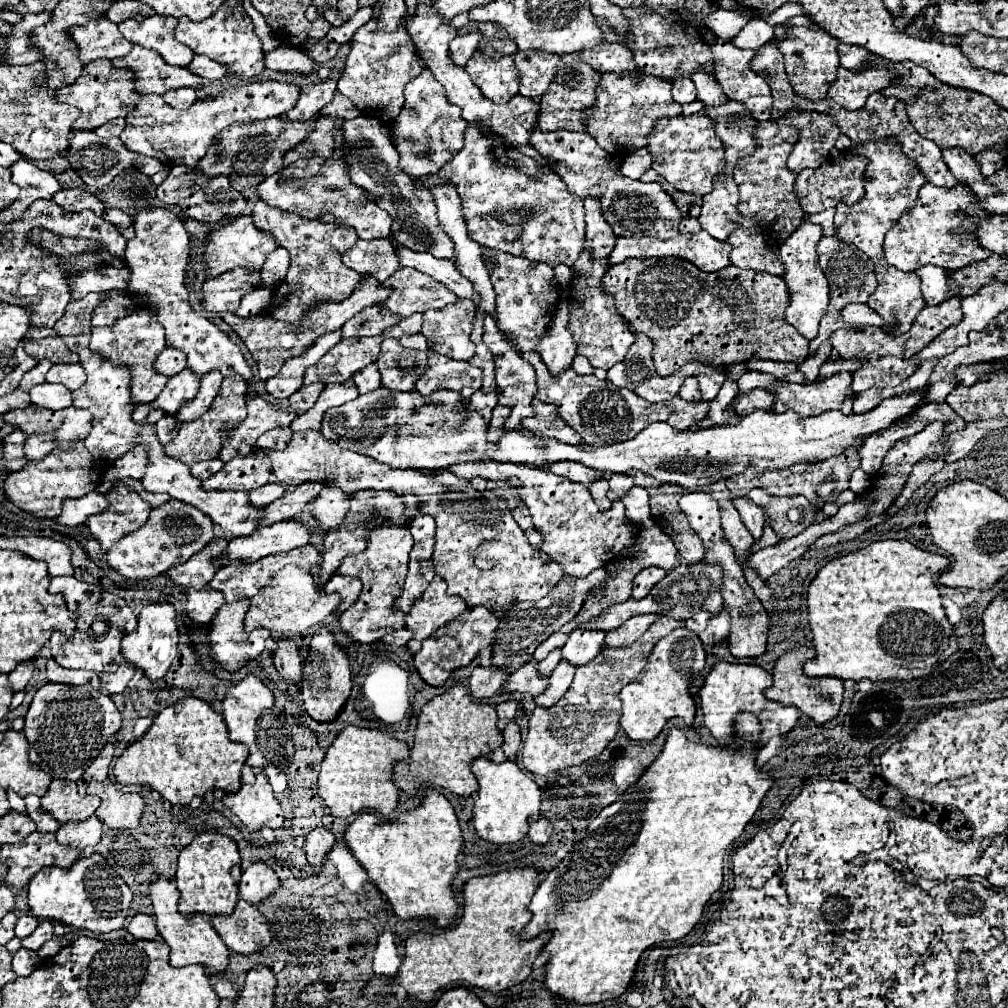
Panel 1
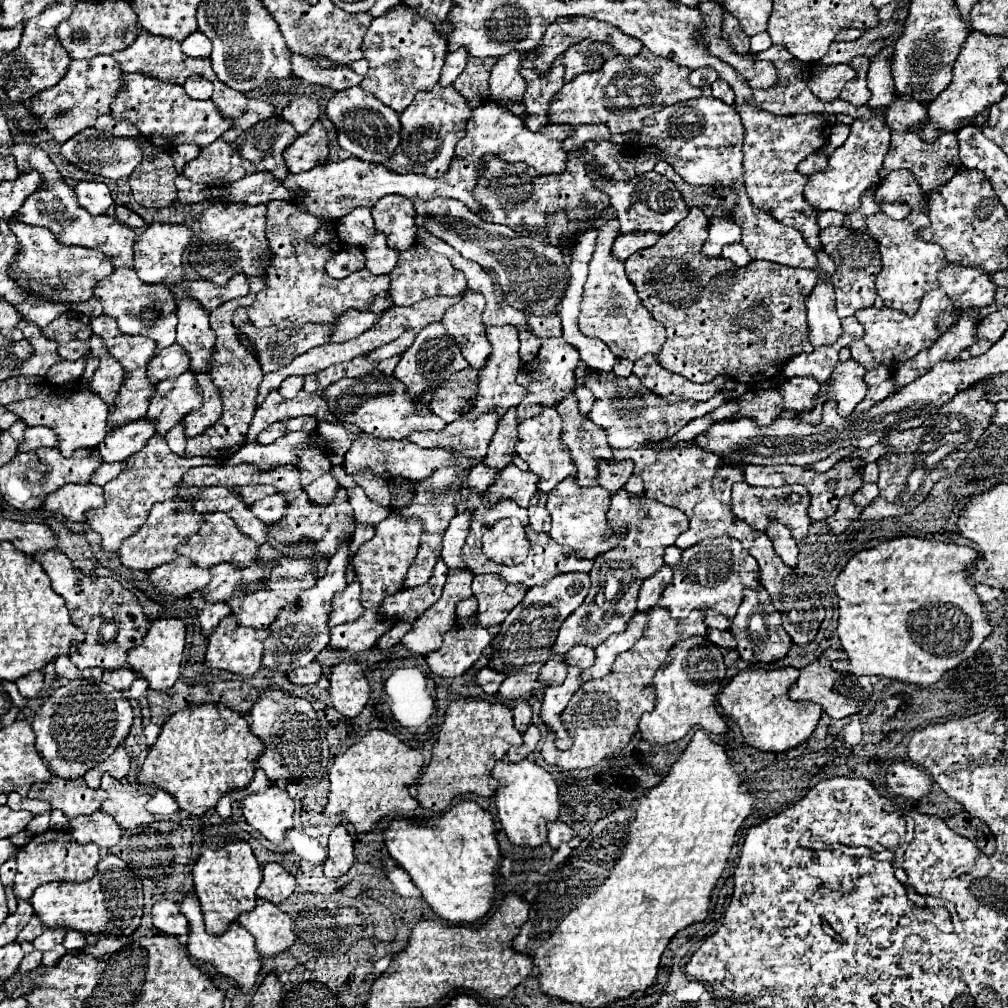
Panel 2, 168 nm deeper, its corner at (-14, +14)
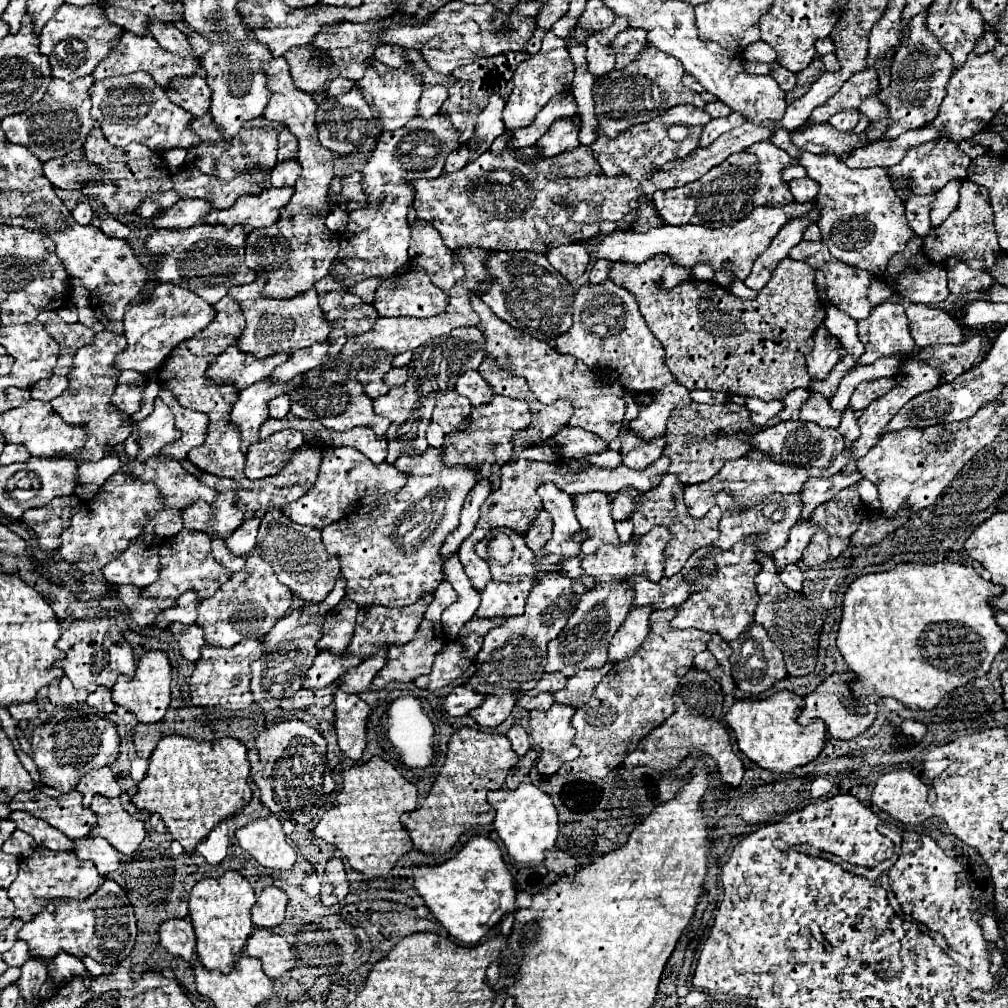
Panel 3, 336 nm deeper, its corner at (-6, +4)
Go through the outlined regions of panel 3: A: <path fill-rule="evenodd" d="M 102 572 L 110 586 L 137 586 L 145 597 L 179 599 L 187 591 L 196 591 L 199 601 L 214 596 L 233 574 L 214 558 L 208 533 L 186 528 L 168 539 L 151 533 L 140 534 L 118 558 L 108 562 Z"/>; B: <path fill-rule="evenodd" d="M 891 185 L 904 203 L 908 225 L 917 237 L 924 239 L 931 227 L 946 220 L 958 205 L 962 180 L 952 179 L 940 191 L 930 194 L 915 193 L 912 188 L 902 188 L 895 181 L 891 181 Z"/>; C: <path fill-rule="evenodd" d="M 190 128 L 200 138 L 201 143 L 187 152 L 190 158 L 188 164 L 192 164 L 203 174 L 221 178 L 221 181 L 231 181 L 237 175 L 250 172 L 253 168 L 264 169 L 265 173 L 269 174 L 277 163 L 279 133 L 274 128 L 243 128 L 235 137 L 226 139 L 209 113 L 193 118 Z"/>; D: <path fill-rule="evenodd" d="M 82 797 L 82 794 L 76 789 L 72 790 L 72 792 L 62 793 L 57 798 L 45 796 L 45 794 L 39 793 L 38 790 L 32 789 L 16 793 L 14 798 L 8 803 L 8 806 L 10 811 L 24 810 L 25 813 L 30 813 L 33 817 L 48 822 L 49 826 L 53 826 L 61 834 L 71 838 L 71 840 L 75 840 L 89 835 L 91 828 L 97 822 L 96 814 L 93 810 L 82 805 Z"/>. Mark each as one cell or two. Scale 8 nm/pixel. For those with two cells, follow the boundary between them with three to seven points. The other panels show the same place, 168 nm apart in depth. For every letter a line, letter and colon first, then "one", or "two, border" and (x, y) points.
A: two, border (165, 539), (159, 549), (159, 573), (153, 582), (141, 589)
B: two, border (939, 191), (929, 211), (931, 226)
C: one
D: one

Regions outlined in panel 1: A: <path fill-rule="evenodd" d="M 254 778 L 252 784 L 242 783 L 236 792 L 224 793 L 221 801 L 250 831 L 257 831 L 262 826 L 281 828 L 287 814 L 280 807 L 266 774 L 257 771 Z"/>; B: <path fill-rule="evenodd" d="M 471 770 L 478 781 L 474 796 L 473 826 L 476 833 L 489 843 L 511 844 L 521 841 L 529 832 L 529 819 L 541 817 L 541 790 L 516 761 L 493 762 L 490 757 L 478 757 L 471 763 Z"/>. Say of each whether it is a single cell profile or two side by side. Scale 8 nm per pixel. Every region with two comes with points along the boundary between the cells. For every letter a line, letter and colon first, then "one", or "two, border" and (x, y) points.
A: one
B: one

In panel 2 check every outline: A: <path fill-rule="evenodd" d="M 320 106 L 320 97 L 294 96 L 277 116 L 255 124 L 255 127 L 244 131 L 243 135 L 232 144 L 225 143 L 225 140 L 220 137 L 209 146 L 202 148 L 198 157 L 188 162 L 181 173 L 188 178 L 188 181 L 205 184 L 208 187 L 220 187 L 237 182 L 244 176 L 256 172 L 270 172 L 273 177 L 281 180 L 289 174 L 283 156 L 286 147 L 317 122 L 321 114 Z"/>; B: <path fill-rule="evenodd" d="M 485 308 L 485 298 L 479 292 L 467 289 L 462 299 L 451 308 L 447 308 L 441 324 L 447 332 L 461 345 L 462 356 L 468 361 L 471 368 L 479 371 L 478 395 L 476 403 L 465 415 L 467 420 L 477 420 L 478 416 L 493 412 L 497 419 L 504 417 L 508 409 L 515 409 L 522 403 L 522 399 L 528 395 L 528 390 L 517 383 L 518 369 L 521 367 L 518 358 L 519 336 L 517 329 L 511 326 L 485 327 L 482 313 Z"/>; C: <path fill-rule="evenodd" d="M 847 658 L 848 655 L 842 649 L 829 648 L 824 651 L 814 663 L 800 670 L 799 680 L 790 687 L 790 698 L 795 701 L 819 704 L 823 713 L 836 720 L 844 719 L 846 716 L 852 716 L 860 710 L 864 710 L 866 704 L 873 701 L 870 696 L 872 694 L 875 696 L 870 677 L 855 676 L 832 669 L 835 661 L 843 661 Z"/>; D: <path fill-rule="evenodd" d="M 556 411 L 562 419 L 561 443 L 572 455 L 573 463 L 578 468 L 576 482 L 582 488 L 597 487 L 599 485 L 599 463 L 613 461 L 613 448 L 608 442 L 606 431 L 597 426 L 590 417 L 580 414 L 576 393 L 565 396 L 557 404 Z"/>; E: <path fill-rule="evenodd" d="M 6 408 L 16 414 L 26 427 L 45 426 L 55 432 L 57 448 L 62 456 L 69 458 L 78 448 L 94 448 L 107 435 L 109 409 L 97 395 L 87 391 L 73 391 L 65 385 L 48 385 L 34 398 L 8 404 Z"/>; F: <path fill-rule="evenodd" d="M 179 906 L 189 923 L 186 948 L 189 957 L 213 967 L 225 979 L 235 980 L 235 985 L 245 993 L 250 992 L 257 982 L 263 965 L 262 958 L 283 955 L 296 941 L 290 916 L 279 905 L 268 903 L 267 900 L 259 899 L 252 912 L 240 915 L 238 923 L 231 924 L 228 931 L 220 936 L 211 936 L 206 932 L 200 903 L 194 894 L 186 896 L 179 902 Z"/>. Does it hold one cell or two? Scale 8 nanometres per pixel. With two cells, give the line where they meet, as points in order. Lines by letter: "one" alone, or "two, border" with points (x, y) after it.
A: two, border (278, 114), (289, 123), (298, 134)
B: two, border (485, 327), (484, 331), (491, 346), (491, 351), (480, 371)
C: one
D: one
E: one
F: two, border (238, 923), (254, 938), (255, 947), (262, 957)

